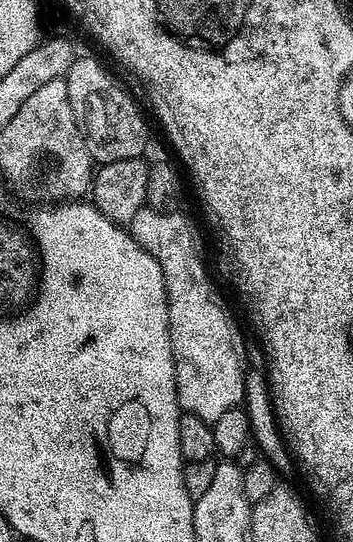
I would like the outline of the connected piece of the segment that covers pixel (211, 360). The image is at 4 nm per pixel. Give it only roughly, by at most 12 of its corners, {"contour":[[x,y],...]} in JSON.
{"contour":[[143,208],[130,233],[162,268],[181,411],[244,398],[244,338],[216,303],[192,226]]}

